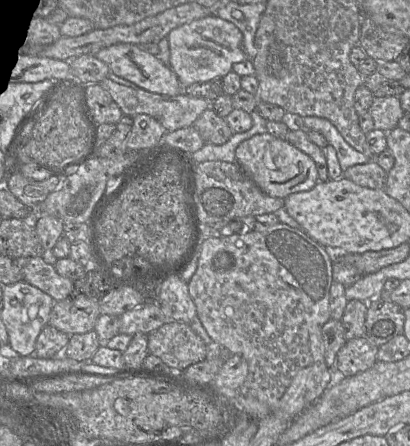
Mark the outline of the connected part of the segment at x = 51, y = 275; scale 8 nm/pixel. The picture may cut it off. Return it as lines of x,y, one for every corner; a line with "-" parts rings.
41,256
29,258
23,267
22,280
49,295
54,302
68,298
74,284
72,280
59,275

